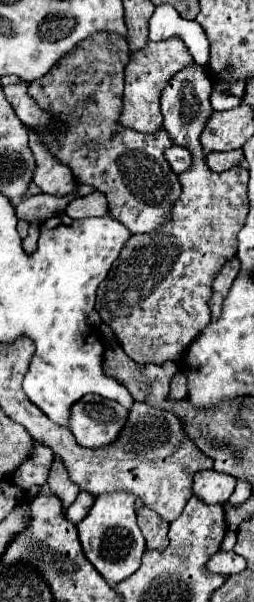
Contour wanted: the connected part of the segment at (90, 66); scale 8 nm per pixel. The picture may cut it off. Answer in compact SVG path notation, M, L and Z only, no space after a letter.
M107 31L95 33L61 57L59 67L33 81L29 95L41 109L67 123L67 131L39 135L45 147L73 169L79 183L87 183L107 197L109 215L123 223L129 233L151 233L169 219L179 195L179 181L163 157L163 151L171 147L165 129L147 135L119 125L123 69L127 61L129 45L121 35Z

